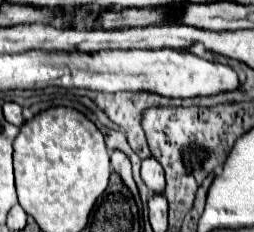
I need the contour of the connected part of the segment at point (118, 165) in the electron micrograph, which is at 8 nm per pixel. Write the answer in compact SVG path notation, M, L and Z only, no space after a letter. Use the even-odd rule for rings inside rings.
M111 152L111 166L113 170L121 176L121 180L125 182L125 186L131 190L131 194L137 196L137 186L133 182L133 176L131 176L131 162L129 158L123 154L123 152Z

